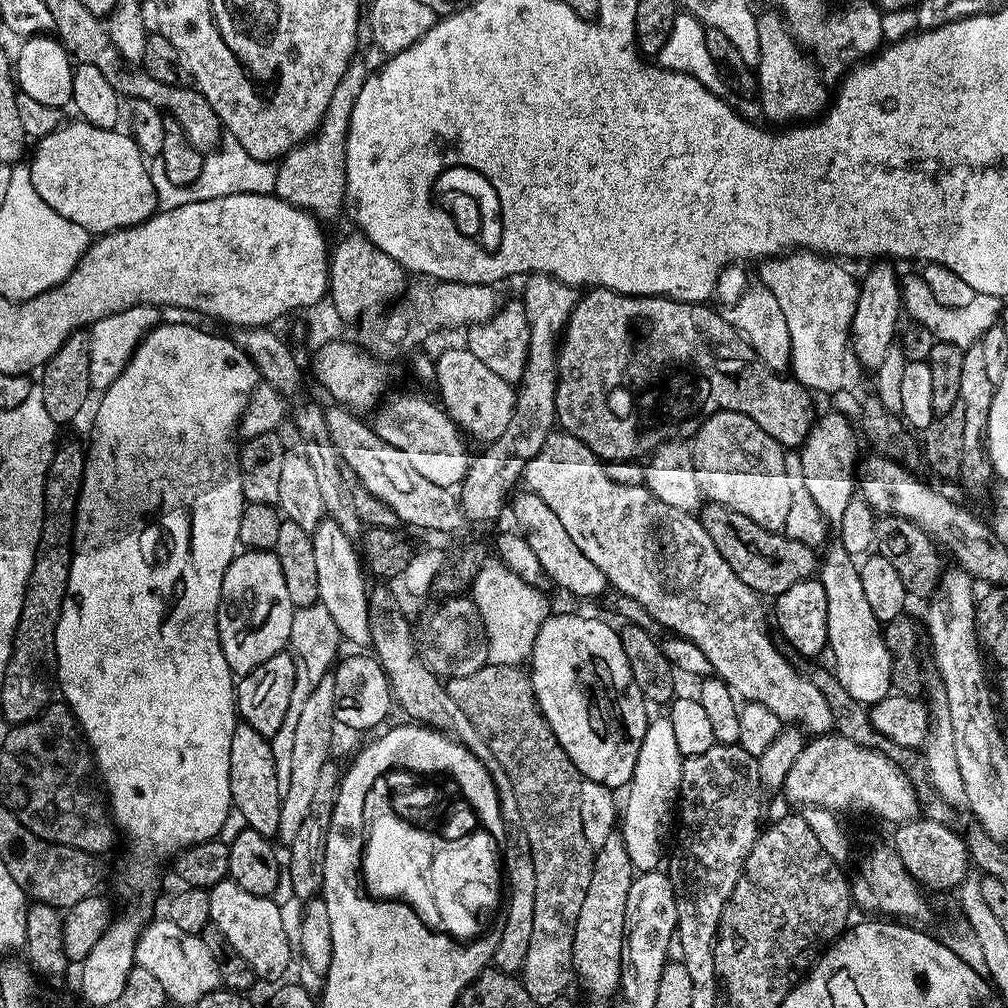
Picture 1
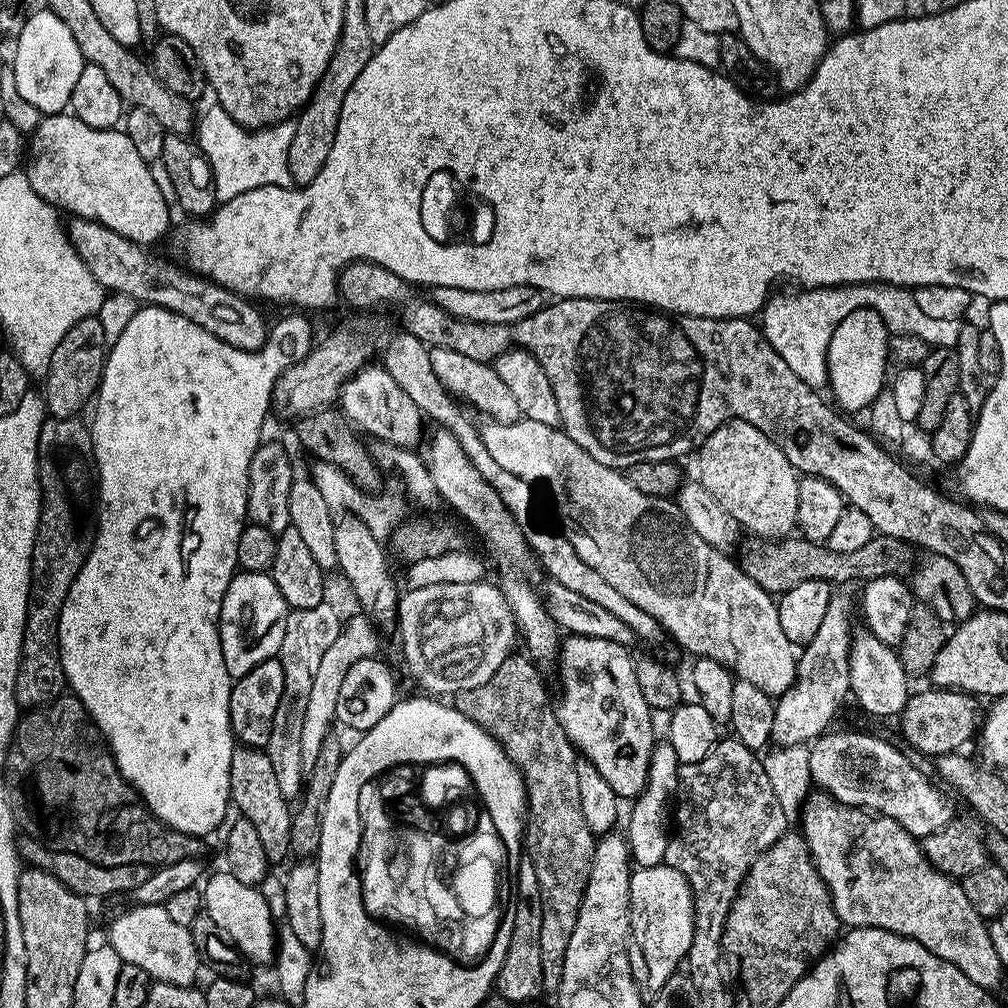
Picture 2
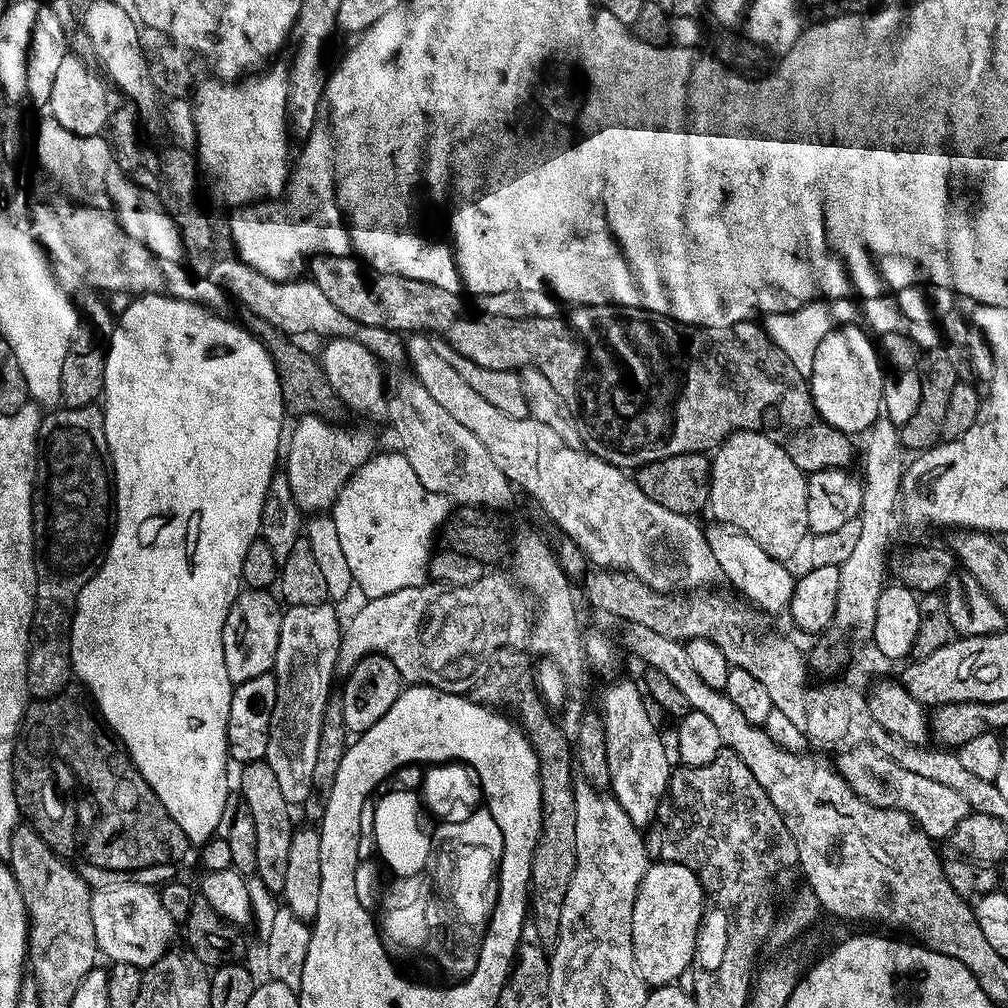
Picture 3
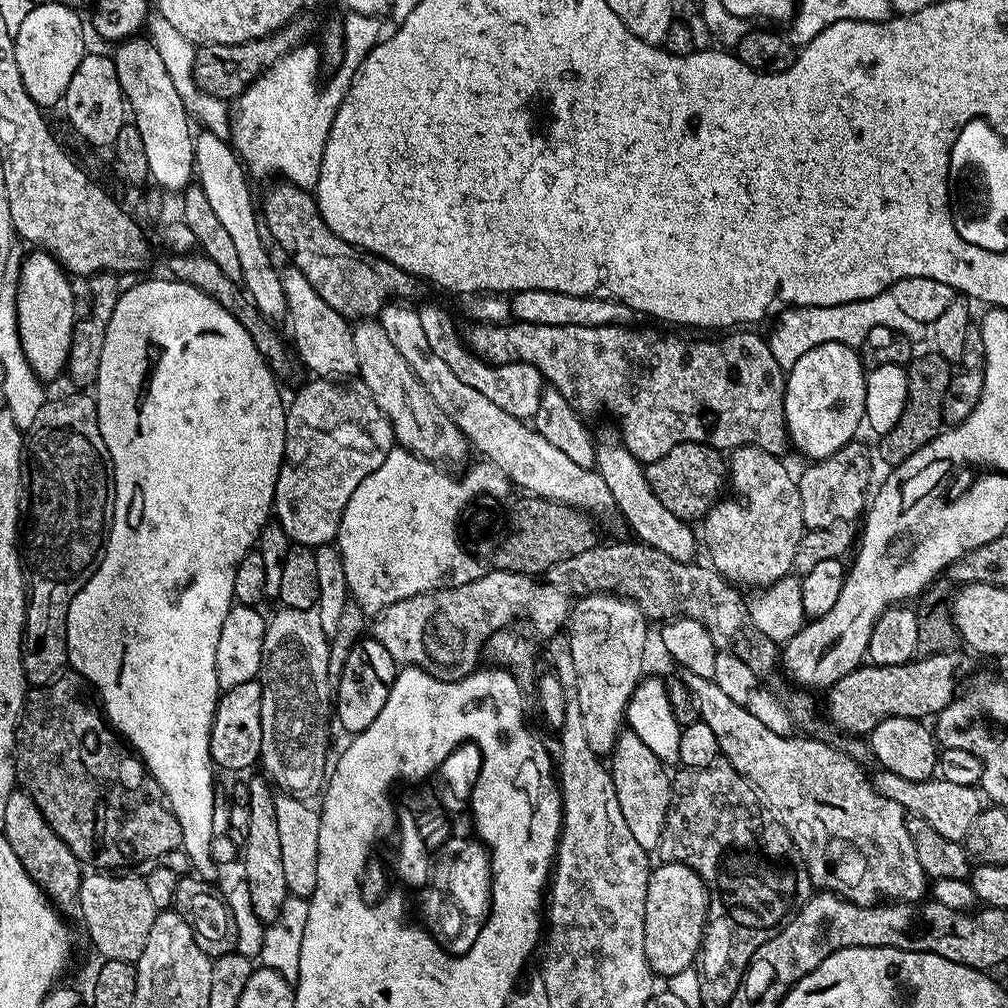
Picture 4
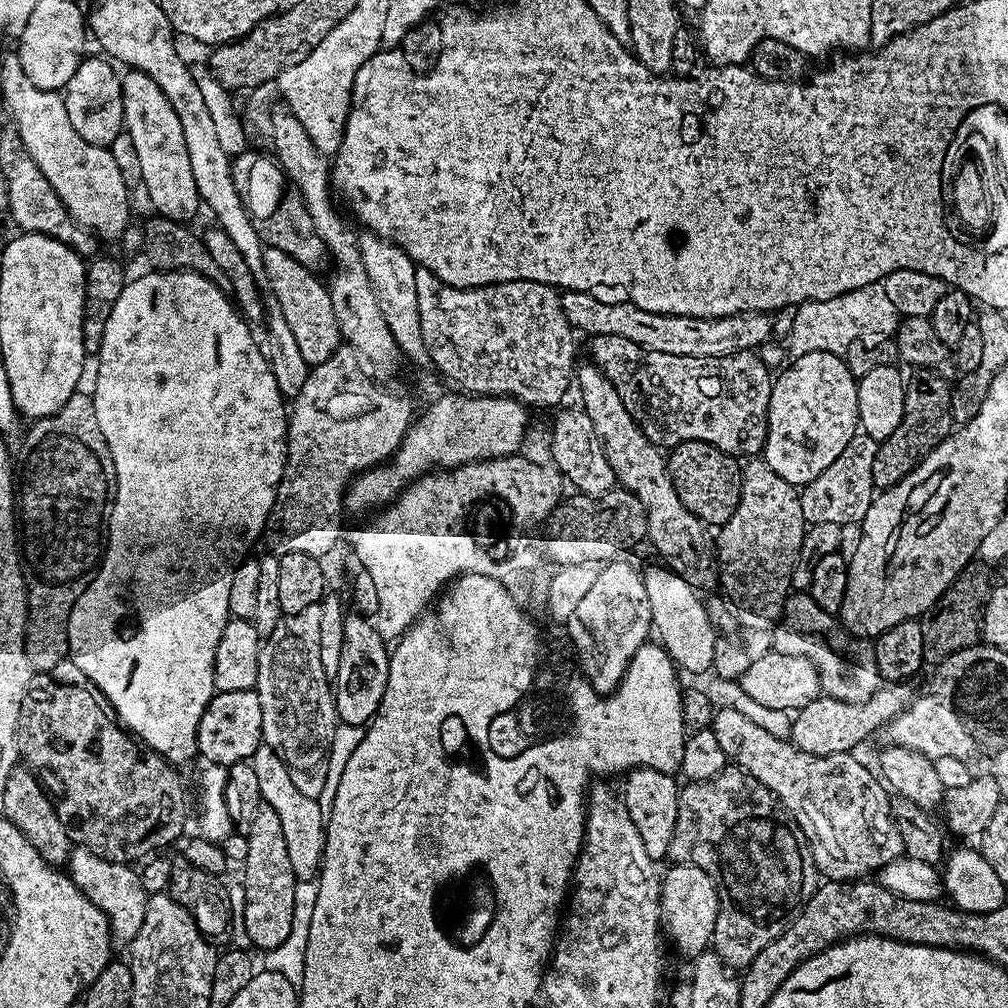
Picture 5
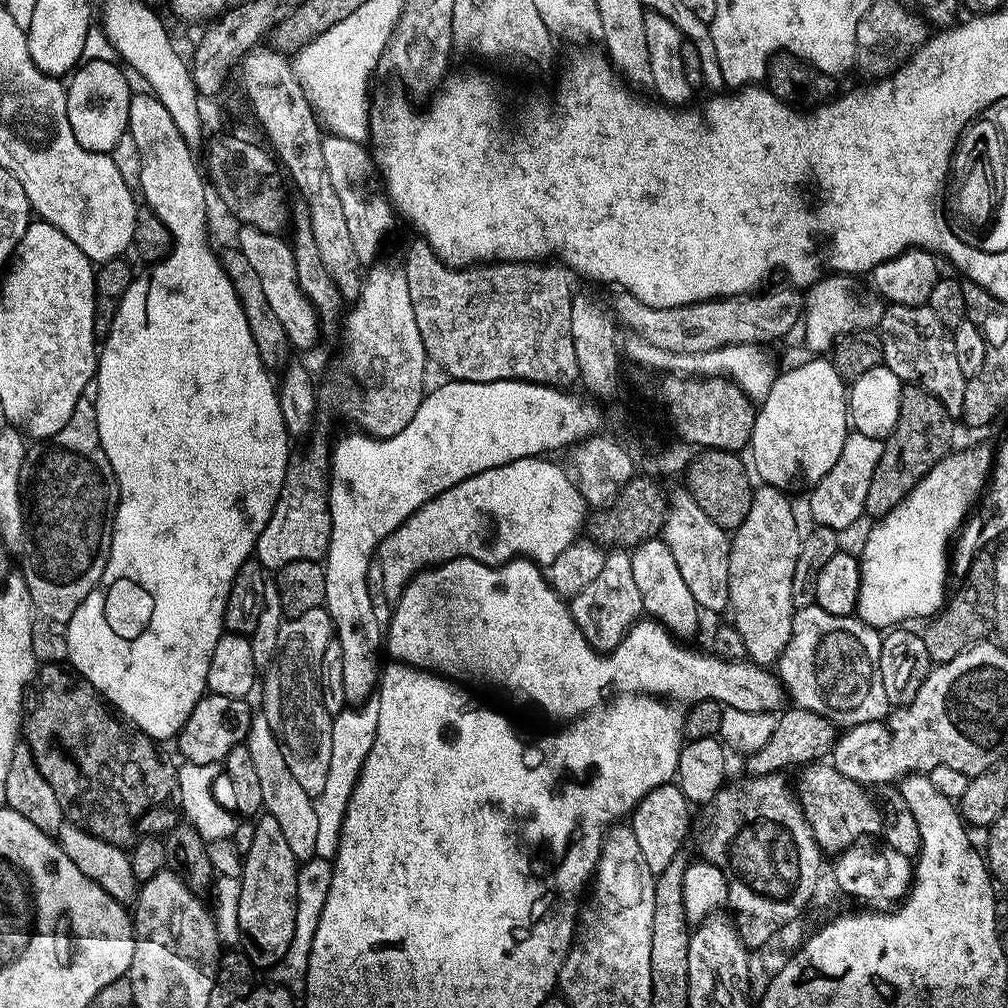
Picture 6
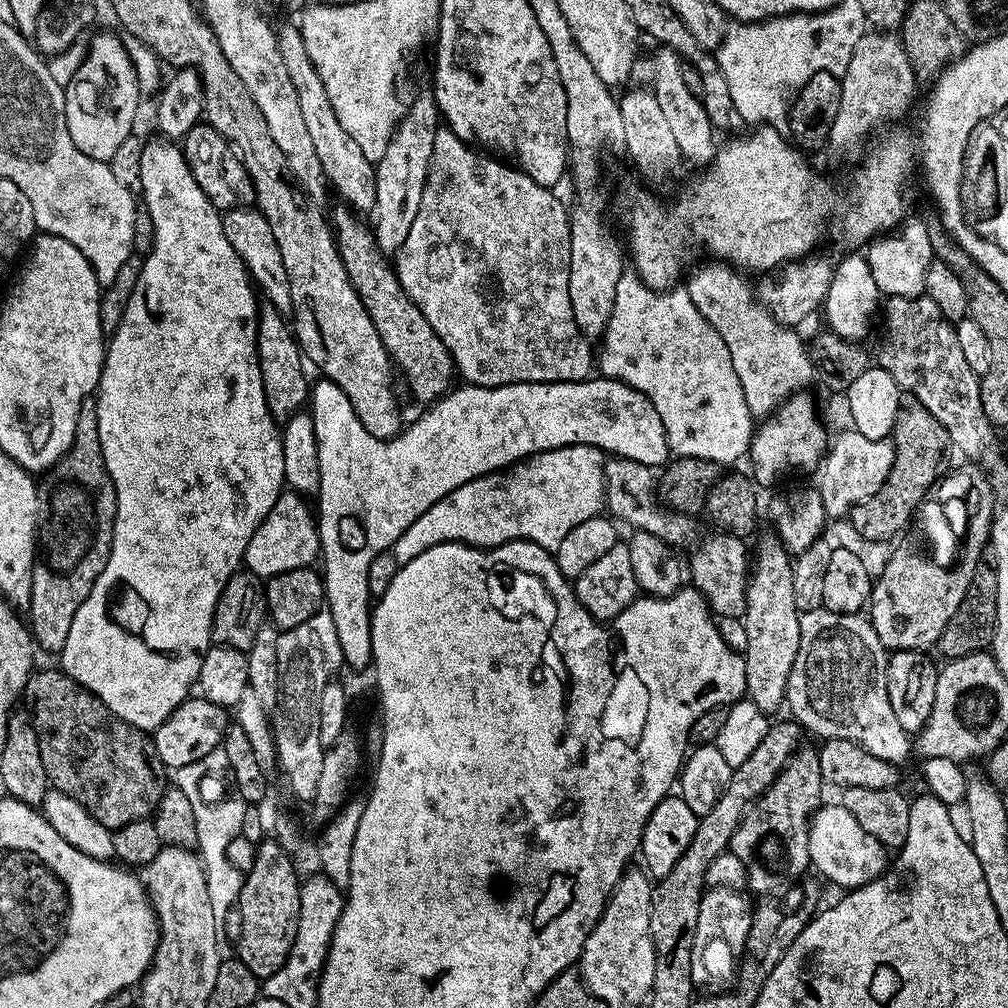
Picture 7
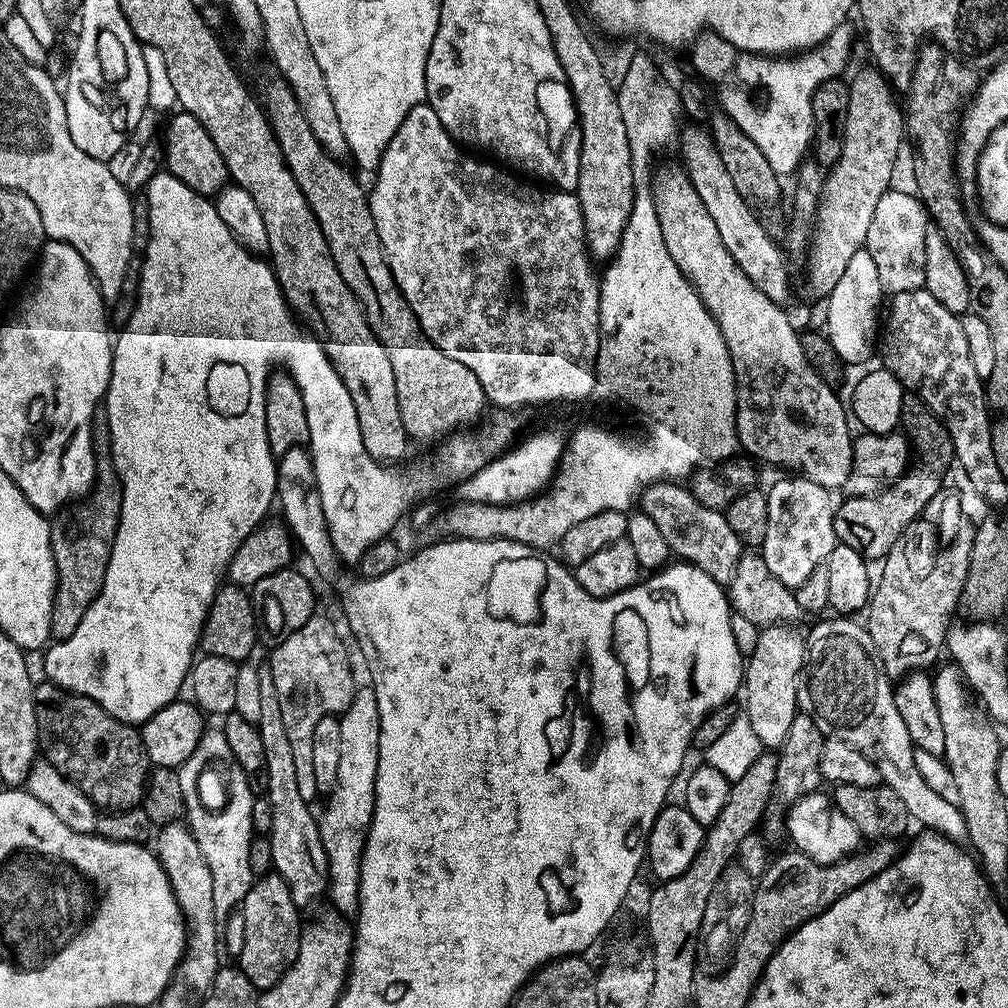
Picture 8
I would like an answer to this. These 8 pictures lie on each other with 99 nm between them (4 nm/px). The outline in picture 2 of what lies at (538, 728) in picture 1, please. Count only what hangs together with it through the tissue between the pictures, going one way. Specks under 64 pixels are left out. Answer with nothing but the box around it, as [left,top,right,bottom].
[454,654,596,993]

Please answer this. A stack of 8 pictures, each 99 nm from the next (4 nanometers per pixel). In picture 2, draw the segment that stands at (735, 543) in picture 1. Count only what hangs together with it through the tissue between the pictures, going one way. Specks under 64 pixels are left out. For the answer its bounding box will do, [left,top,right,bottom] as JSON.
[738,534,914,594]

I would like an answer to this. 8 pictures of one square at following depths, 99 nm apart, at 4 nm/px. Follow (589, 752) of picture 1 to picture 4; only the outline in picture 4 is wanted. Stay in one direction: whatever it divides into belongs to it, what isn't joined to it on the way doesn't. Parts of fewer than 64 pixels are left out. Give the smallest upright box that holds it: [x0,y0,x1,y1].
[610,730,672,854]

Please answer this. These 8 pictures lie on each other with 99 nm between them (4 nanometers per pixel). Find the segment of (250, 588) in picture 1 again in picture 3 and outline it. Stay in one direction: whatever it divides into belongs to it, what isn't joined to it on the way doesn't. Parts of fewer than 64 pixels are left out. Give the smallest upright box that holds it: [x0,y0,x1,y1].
[222,590,281,685]

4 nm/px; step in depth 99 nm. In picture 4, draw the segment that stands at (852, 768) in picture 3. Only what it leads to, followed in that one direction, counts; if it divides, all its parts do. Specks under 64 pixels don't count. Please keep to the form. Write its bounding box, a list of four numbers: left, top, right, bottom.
[874,770,982,841]

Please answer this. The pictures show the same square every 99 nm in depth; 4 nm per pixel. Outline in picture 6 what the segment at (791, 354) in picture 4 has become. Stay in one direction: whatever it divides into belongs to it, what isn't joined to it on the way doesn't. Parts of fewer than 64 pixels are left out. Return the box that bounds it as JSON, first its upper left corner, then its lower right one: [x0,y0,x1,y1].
[802,274,885,354]

